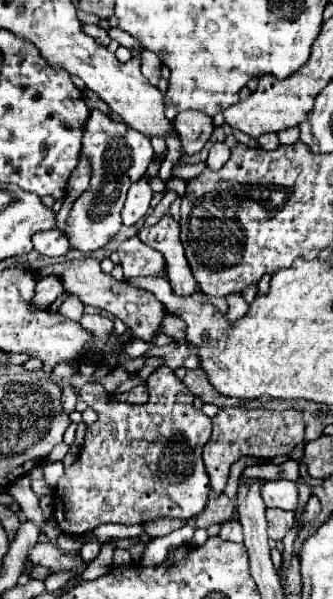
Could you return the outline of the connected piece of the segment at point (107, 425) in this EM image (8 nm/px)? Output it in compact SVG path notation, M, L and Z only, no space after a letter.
M158 368L146 380L150 400L146 404L124 404L112 402L110 396L96 400L92 394L92 382L80 388L80 398L98 412L98 420L88 426L84 446L78 460L66 468L64 476L54 488L54 520L60 530L70 536L82 536L92 532L100 524L146 524L156 518L196 518L208 500L210 482L202 462L202 446L208 442L212 432L210 418L198 410L192 402L192 392L174 376L170 368Z

